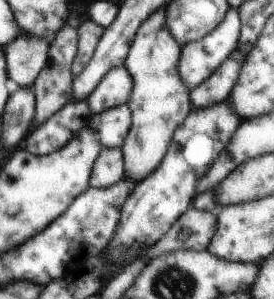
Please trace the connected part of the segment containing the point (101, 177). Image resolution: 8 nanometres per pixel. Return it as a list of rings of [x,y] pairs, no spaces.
[[[102,147],[90,174],[90,186],[107,188],[124,178],[124,158],[120,148]]]

